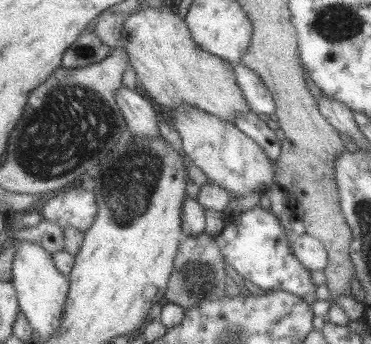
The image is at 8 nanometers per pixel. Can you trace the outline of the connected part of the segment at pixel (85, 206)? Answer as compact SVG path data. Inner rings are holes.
M75 189L45 198L43 216L62 228L76 225L84 233L96 222L99 201L94 190ZM48 200L48 202L46 202Z

